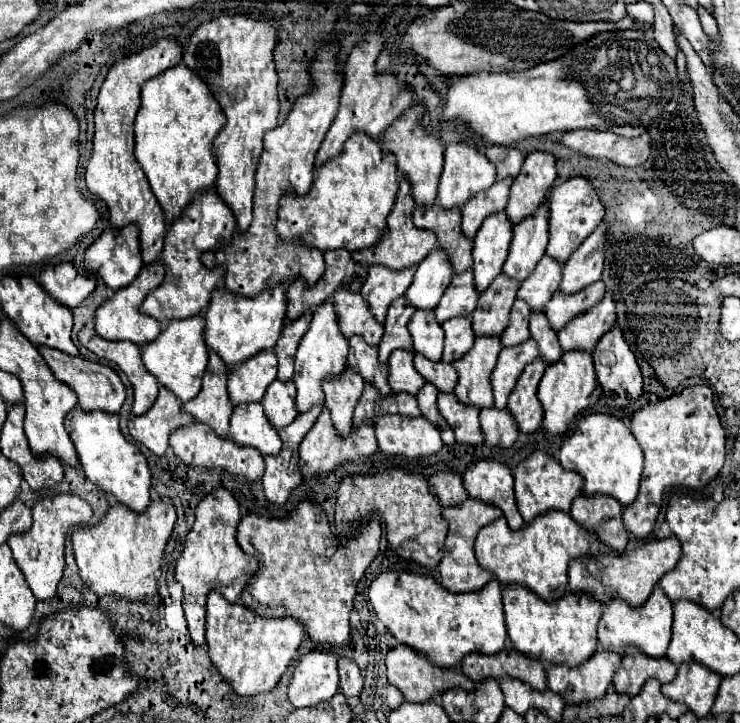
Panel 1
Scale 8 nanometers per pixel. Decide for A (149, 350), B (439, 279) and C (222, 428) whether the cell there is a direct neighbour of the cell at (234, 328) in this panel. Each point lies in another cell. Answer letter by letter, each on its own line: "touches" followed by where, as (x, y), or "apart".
A: touches (203, 334)
B: apart
C: touches (220, 358)

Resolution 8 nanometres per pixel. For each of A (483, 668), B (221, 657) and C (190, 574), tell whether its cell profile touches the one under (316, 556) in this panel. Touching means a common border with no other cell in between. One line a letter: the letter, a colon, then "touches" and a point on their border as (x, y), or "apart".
A: apart
B: touches (274, 617)
C: touches (245, 553)

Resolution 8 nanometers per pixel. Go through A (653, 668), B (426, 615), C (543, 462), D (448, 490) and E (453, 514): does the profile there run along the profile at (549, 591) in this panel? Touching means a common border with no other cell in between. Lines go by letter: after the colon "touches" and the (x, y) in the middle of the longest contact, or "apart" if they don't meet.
A: apart
B: touches (498, 582)
C: touches (546, 513)
D: apart
E: touches (474, 547)

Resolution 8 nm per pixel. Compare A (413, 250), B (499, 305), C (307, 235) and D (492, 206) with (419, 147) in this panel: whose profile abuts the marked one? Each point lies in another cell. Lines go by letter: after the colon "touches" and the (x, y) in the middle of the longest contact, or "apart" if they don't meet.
A: touches (410, 189)
B: apart
C: touches (393, 155)
D: apart

